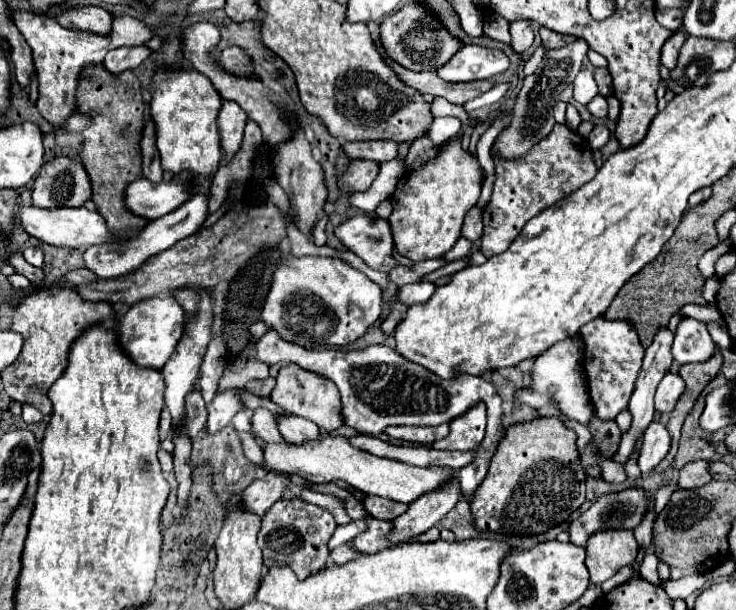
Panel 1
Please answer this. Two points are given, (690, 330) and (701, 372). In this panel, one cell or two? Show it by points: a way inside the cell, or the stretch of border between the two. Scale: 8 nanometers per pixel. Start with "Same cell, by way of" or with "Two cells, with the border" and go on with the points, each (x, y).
Two cells, with the border (681, 365), (690, 363), (705, 363), (706, 361), (708, 361), (708, 359), (713, 358), (713, 356), (717, 354), (718, 351)

